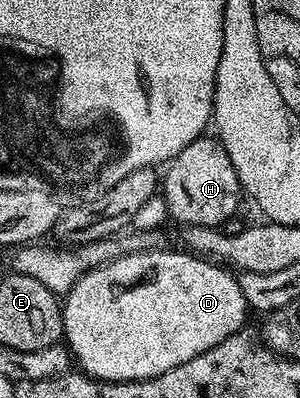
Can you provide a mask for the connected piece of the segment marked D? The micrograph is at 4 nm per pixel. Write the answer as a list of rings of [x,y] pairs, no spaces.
[[[138,250],[136,254],[126,254],[120,258],[114,258],[103,266],[93,268],[87,274],[82,274],[73,284],[73,288],[65,295],[61,302],[61,313],[63,315],[63,338],[73,359],[80,371],[89,378],[97,378],[101,382],[144,382],[147,378],[155,378],[158,374],[169,372],[169,368],[177,368],[177,364],[185,364],[185,360],[193,360],[193,356],[201,356],[201,352],[209,352],[221,340],[233,336],[237,331],[244,329],[243,322],[249,315],[249,307],[245,296],[241,296],[239,279],[230,269],[216,264],[206,258],[200,258],[190,252],[179,250]]]

